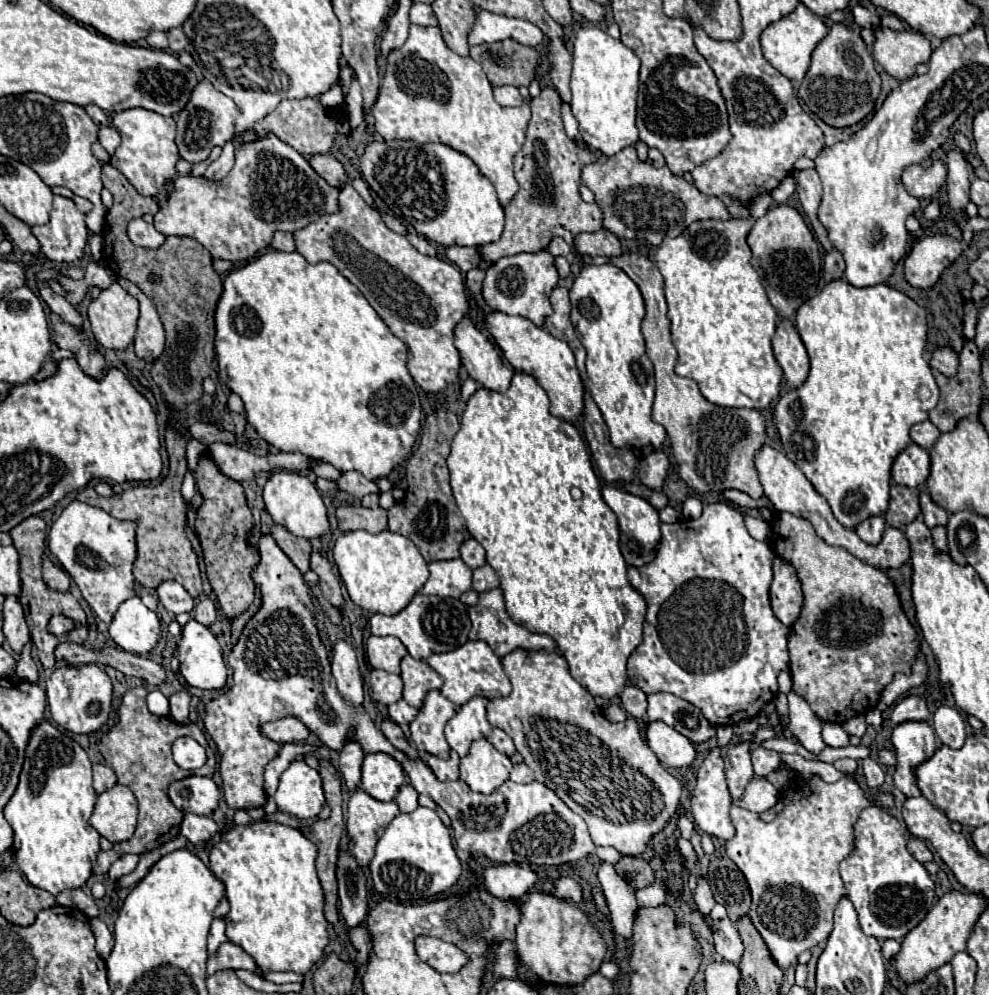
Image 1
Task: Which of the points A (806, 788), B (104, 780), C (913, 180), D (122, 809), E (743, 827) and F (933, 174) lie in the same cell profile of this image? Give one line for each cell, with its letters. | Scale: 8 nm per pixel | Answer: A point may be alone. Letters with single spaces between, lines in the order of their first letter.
A E
B
C F
D

